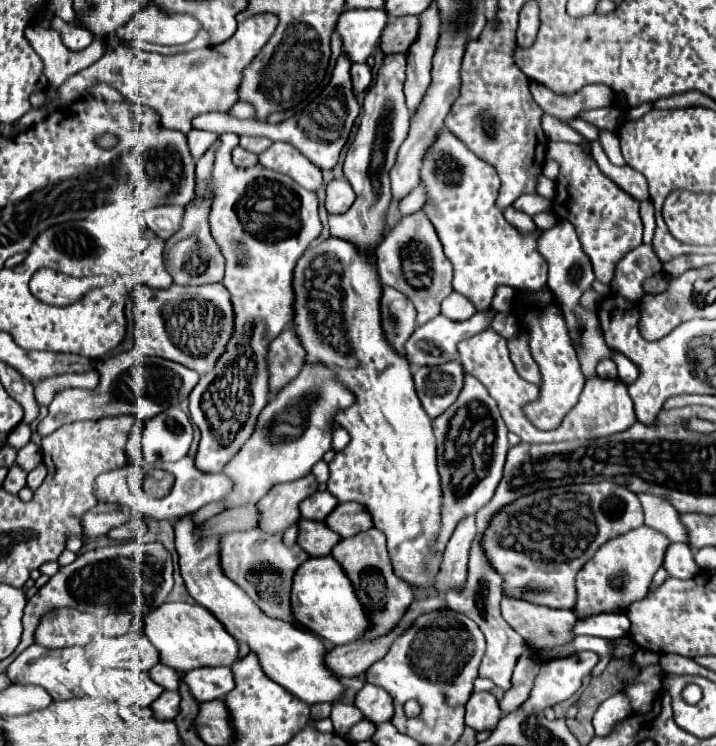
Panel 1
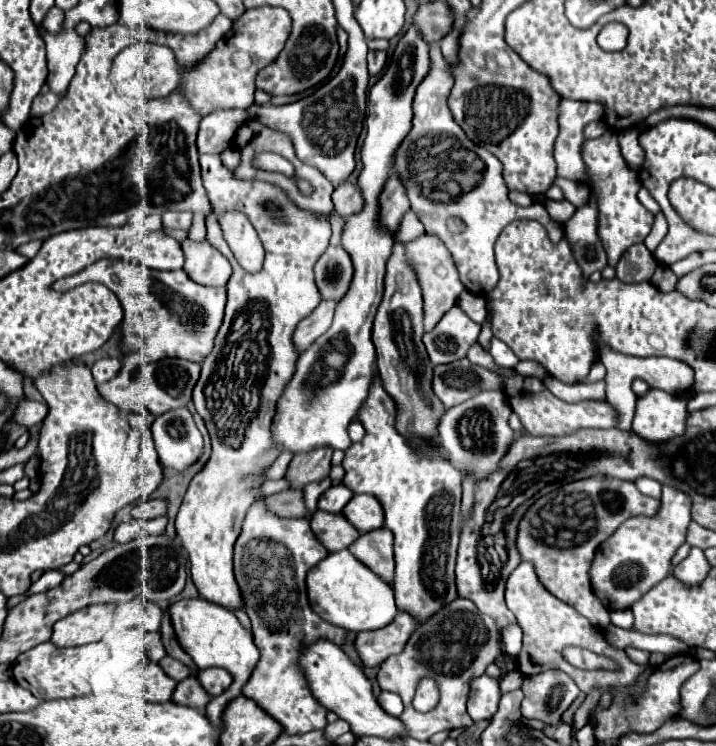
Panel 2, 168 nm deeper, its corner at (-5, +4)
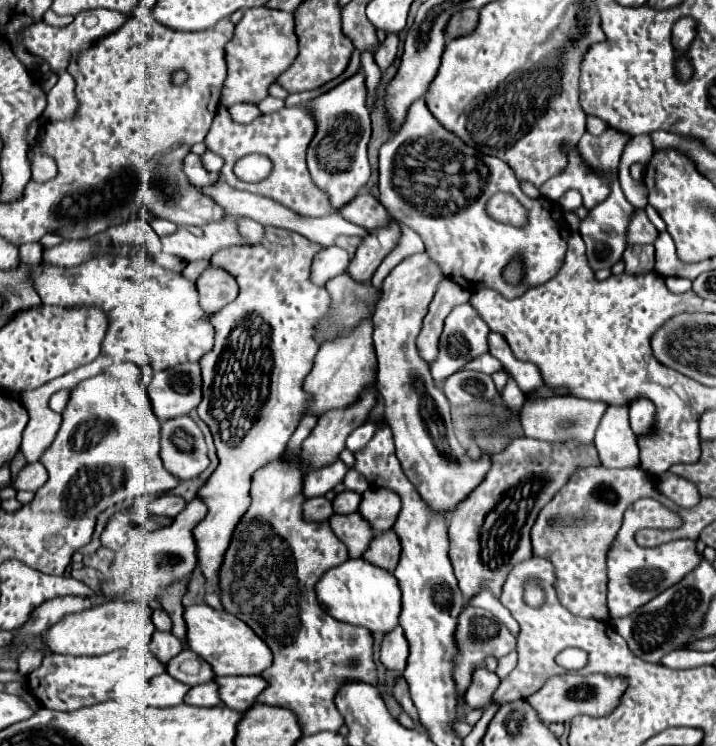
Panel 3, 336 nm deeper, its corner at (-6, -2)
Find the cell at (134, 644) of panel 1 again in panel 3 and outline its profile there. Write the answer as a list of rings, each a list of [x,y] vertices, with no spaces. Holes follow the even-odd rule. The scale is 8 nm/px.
[[[155,631],[153,633],[153,639],[149,643],[149,649],[151,653],[161,661],[161,663],[167,663],[169,659],[173,659],[177,653],[181,653],[181,643],[179,639],[175,639],[171,633],[161,633],[161,631]]]

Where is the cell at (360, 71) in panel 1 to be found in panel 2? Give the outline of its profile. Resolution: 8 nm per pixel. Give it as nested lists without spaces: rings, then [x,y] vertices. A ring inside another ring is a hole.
[[[368,51],[368,71],[370,75],[378,75],[386,63],[386,51]]]

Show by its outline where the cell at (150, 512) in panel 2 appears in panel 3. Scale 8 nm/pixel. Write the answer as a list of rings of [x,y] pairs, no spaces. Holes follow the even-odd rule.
[[[161,495],[149,503],[149,511],[153,515],[163,515],[163,517],[175,517],[175,513],[179,513],[181,509],[185,509],[185,501],[177,495]]]

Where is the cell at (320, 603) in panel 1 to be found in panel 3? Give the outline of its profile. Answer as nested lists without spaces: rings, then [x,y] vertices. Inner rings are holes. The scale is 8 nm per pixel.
[[[347,559],[345,563],[329,569],[317,583],[317,601],[325,605],[331,617],[369,629],[371,633],[387,633],[397,627],[401,611],[401,591],[397,579],[363,559]]]

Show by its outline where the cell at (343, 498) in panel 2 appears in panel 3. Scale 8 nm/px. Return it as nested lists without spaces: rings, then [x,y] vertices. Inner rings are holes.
[[[343,491],[343,493],[335,495],[335,499],[333,499],[333,511],[335,513],[353,513],[353,511],[357,511],[359,501],[361,501],[359,493]]]

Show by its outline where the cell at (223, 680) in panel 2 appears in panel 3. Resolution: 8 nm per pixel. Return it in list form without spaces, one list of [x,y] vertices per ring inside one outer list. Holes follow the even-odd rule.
[[[215,677],[215,683],[219,685],[219,699],[239,713],[251,707],[255,697],[267,687],[261,677]]]

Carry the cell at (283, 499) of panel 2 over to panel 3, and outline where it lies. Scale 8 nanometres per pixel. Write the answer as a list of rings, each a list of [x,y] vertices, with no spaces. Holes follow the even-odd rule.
[[[311,497],[303,503],[303,517],[307,521],[327,521],[331,515],[331,501],[325,497]]]

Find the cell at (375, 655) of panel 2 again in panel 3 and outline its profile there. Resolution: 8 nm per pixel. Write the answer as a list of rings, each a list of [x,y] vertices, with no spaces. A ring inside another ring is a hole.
[[[395,627],[393,631],[383,635],[379,659],[387,669],[403,671],[407,665],[407,655],[409,655],[409,645],[401,627]]]

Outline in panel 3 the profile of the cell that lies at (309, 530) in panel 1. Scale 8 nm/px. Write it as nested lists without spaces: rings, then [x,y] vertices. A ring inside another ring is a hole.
[[[359,513],[333,515],[329,519],[329,525],[331,531],[339,537],[339,541],[347,547],[349,557],[361,557],[373,537],[373,529]]]

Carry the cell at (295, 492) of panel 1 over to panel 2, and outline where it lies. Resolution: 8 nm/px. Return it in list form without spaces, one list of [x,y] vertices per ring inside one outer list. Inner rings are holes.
[[[316,447],[310,455],[294,455],[286,479],[290,479],[292,489],[304,489],[306,483],[322,481],[330,473],[330,459],[334,449],[332,447]]]

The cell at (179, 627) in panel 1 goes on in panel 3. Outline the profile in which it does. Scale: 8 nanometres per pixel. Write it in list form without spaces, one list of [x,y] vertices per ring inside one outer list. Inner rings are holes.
[[[191,605],[183,613],[187,623],[187,645],[203,657],[215,675],[259,675],[273,661],[267,645],[255,637],[251,627],[227,611],[217,611],[209,605]]]

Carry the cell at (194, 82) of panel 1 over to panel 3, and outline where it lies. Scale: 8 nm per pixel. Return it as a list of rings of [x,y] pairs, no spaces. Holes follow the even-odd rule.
[[[253,7],[245,11],[243,19],[235,25],[233,39],[225,45],[227,79],[221,87],[221,105],[231,107],[235,103],[257,105],[267,97],[267,87],[283,73],[297,57],[297,37],[293,31],[293,15],[287,11]]]

